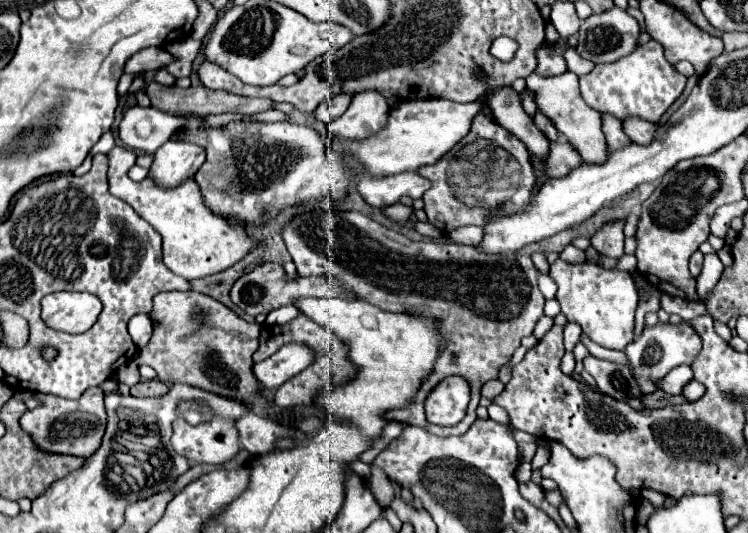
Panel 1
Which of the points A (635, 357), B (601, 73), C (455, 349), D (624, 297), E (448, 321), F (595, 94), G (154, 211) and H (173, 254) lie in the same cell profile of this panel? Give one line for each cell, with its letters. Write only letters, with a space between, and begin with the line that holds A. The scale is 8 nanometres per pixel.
A
B F
C E
D
G H

